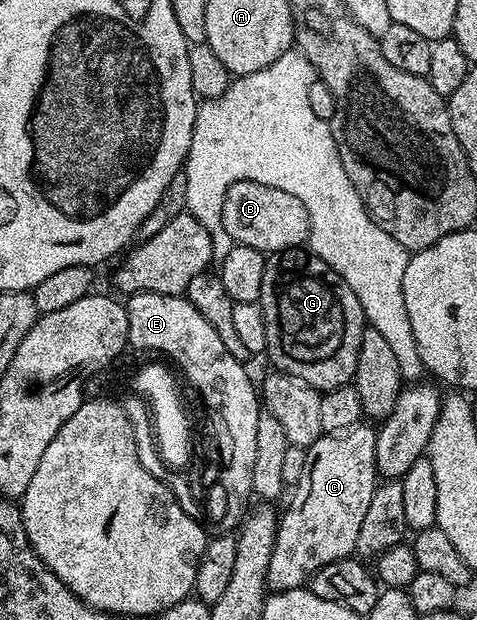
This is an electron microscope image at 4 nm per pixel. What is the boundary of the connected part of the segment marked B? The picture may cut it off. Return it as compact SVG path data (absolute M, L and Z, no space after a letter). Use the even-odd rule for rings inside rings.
M239 180L231 184L224 196L222 223L231 243L263 252L290 252L307 241L312 233L308 208L292 192L280 192L268 184Z

